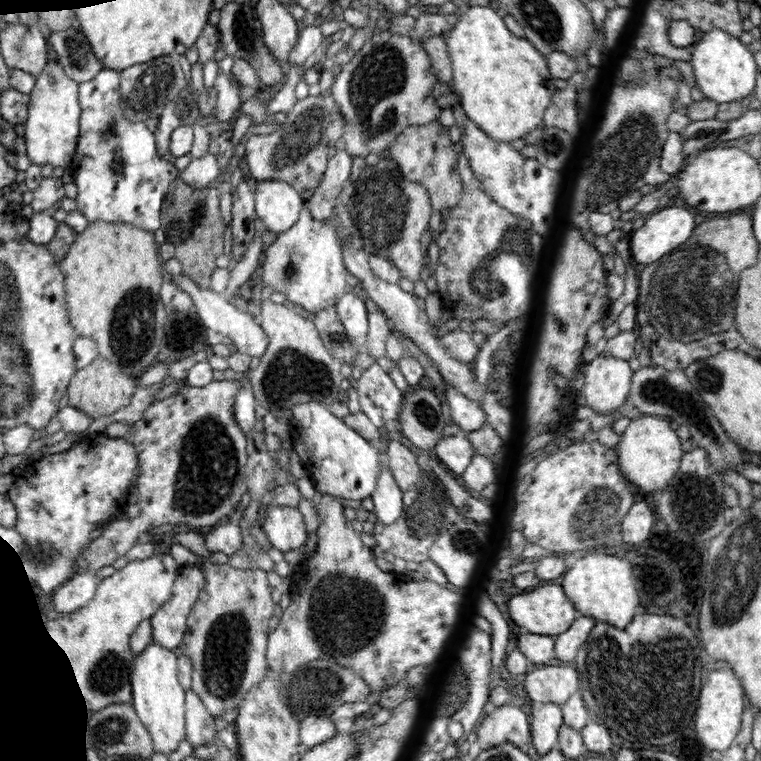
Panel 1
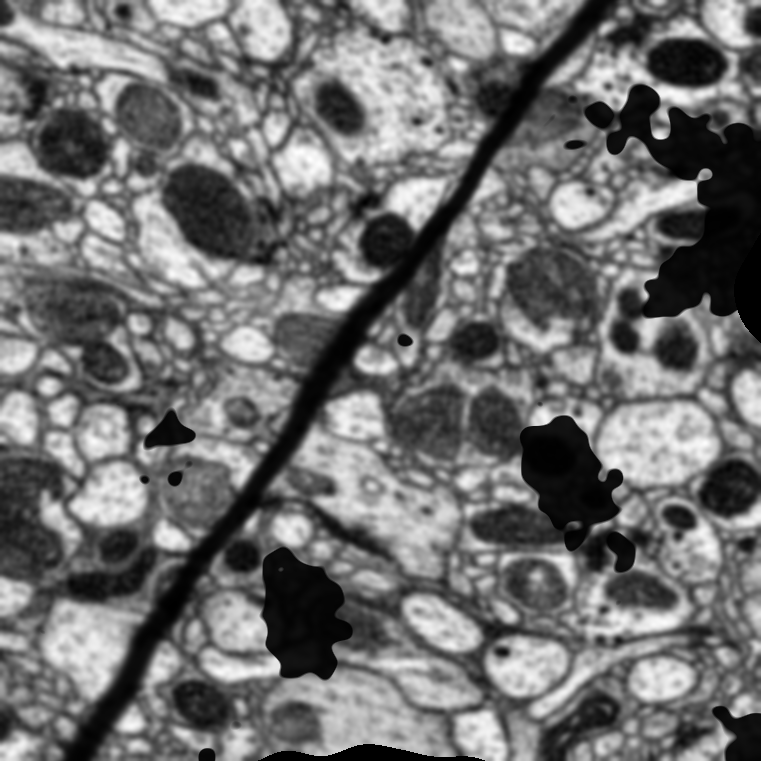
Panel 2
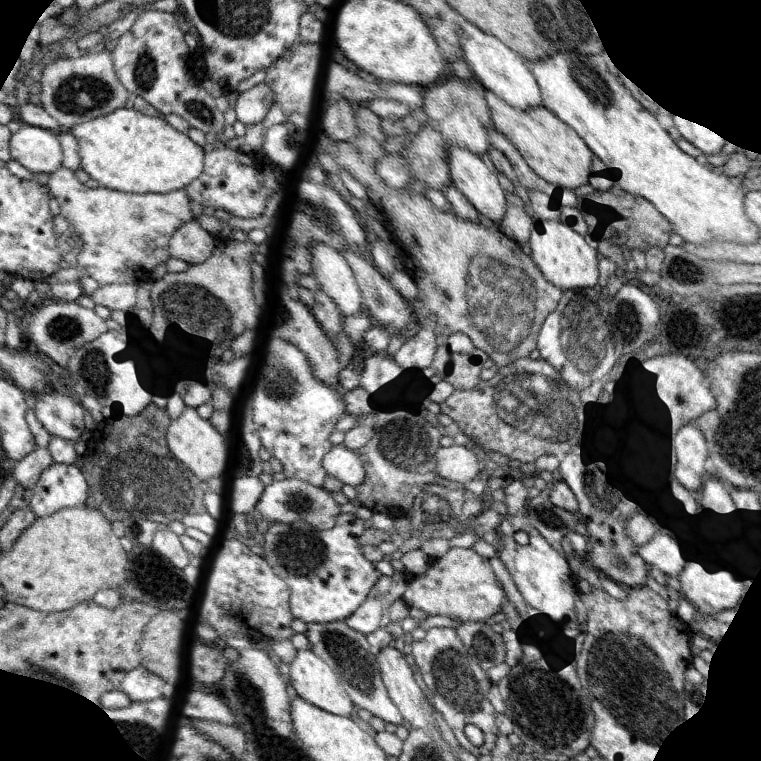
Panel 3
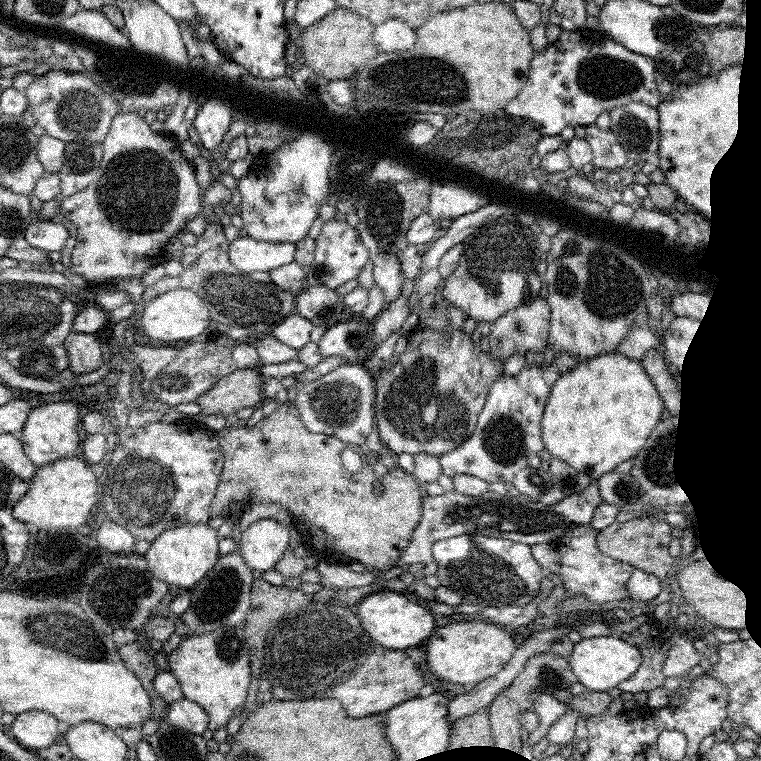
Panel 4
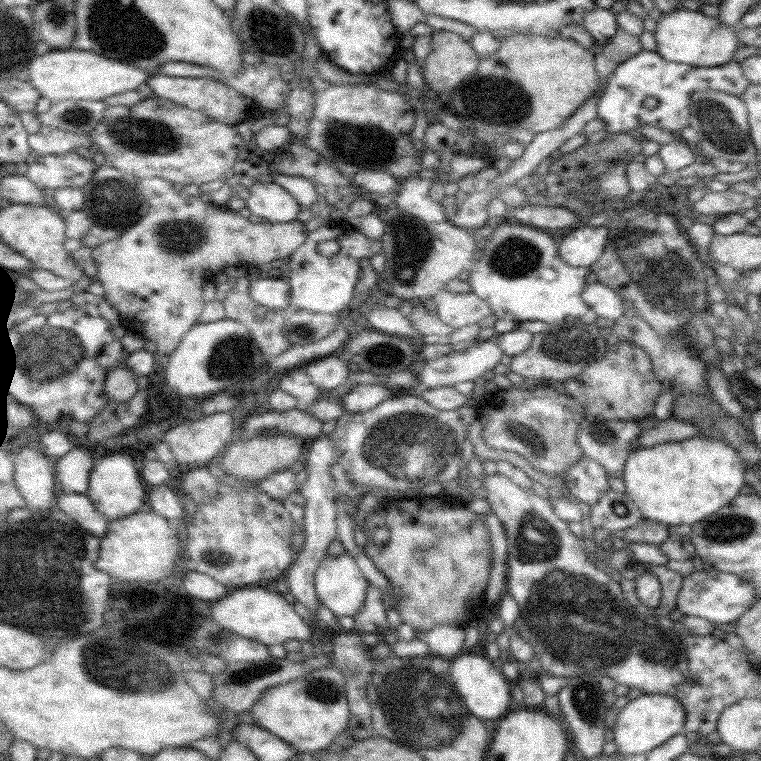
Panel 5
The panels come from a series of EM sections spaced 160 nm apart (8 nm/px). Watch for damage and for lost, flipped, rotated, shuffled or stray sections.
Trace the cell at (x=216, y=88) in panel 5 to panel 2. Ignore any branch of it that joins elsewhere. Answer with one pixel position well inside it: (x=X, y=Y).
(x=219, y=35)

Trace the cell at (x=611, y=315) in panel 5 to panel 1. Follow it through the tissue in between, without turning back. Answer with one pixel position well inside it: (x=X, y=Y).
(x=323, y=202)

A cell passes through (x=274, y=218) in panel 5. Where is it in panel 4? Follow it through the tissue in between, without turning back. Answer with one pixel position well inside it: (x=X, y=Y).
(x=214, y=118)

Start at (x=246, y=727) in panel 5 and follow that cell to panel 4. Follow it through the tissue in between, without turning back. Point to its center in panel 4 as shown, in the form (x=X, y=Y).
(x=187, y=716)

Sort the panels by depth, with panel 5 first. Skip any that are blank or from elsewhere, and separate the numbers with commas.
5, 1, 4, 2, 3

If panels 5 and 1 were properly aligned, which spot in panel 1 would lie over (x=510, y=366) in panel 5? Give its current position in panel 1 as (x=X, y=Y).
(x=412, y=284)

